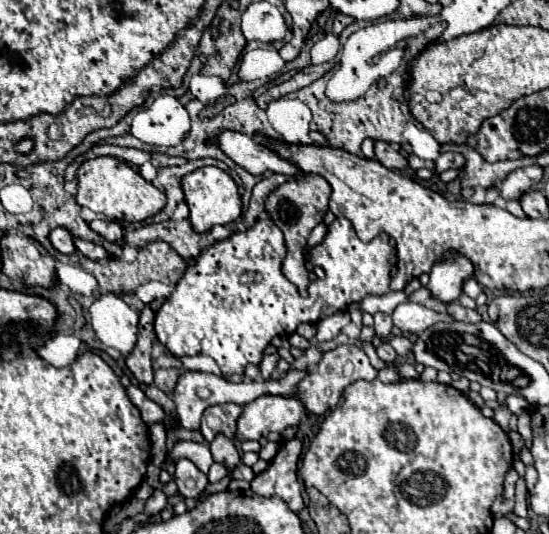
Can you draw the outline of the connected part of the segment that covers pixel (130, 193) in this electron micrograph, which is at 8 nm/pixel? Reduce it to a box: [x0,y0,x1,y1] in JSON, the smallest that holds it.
[76,157,166,221]

